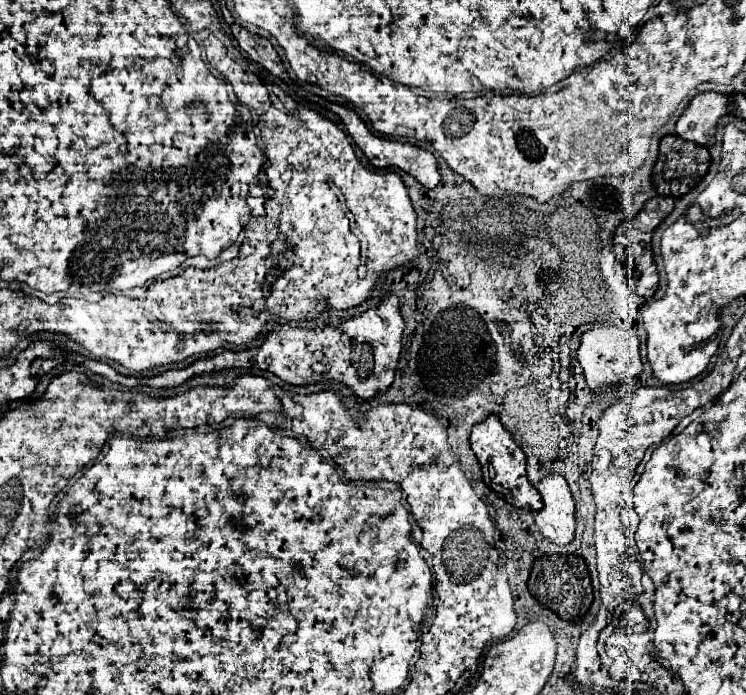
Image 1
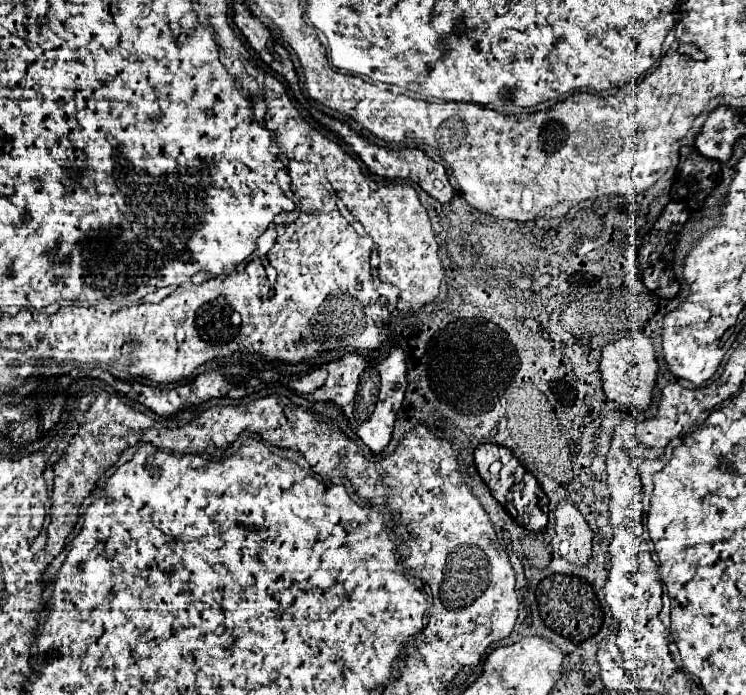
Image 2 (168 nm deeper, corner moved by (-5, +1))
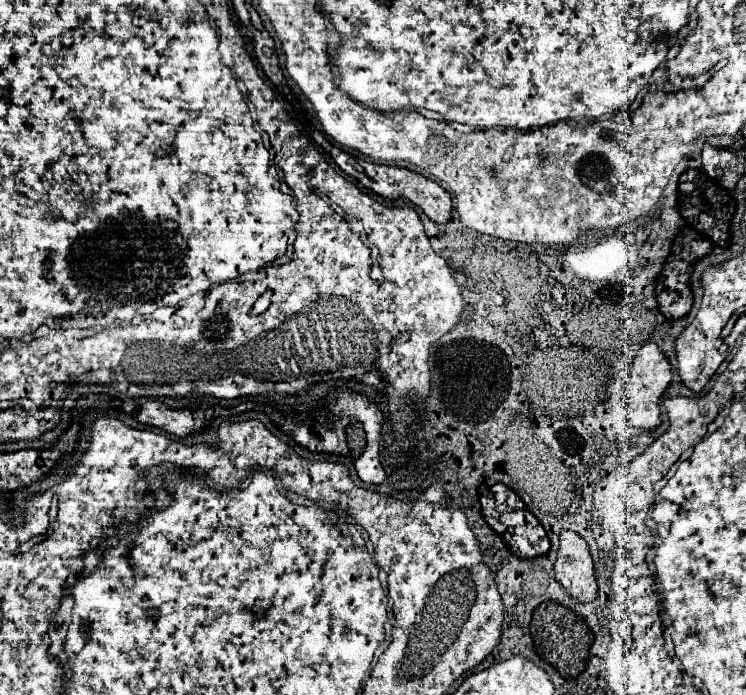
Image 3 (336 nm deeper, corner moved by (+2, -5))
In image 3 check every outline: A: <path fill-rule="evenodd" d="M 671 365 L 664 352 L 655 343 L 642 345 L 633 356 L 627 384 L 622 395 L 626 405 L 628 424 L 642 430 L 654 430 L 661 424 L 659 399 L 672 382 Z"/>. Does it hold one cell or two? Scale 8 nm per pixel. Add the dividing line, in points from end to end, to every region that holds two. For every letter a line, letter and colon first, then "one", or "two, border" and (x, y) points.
A: one

